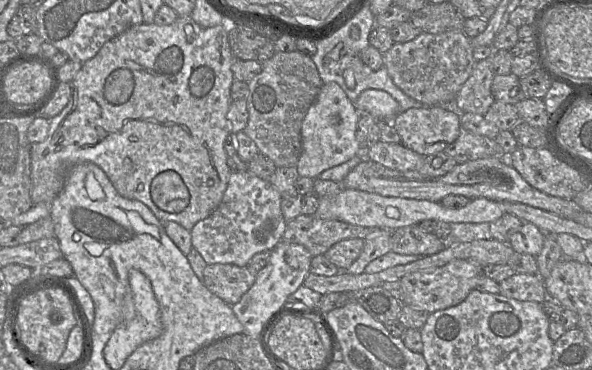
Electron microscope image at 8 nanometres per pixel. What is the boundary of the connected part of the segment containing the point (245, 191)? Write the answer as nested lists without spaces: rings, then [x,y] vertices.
[[[249,171],[231,173],[219,206],[190,231],[192,247],[207,264],[247,266],[255,254],[272,251],[283,239],[287,222],[282,214],[281,201],[281,194],[271,182]]]

